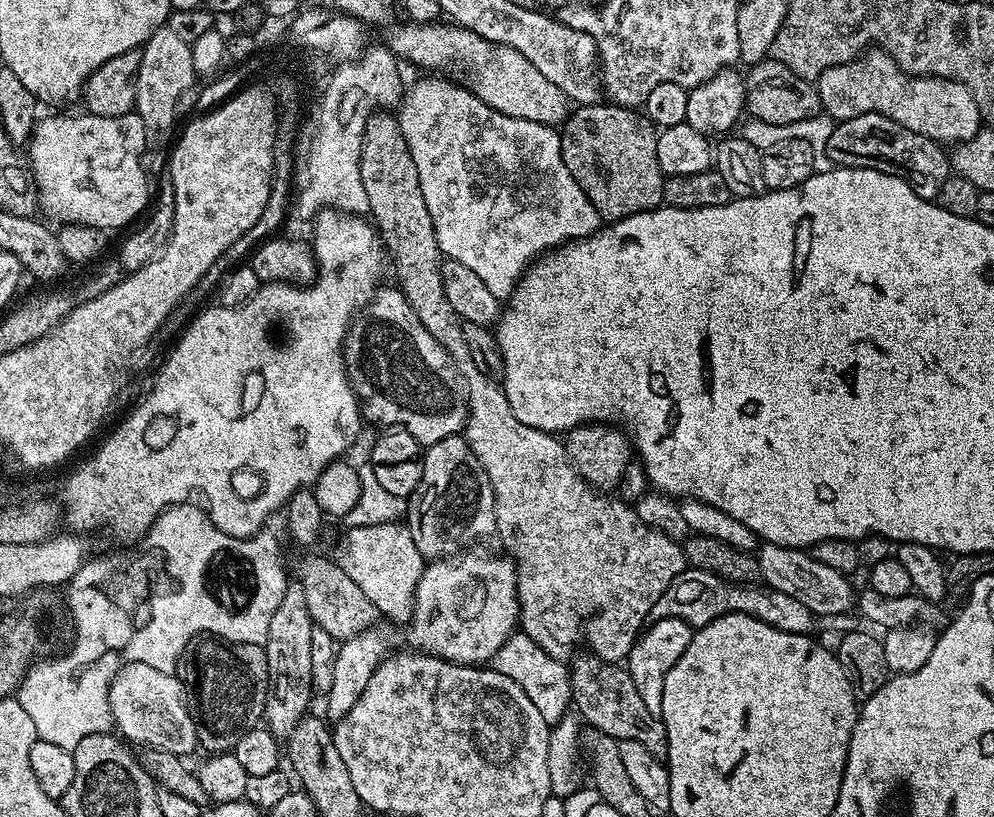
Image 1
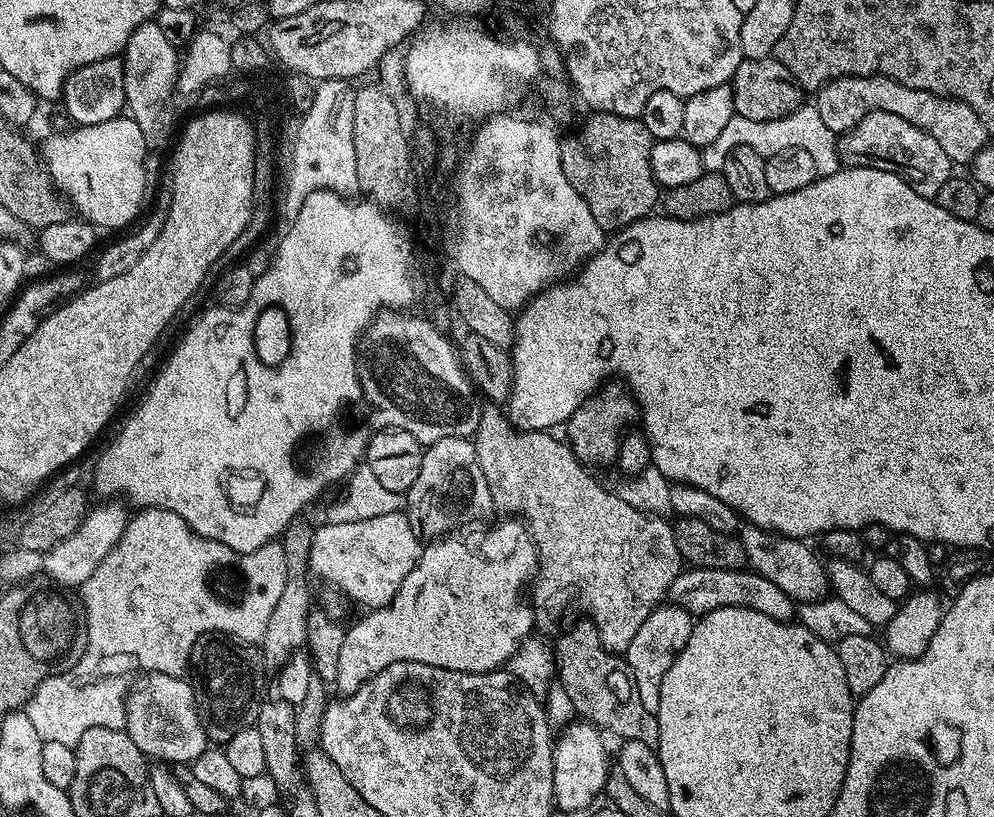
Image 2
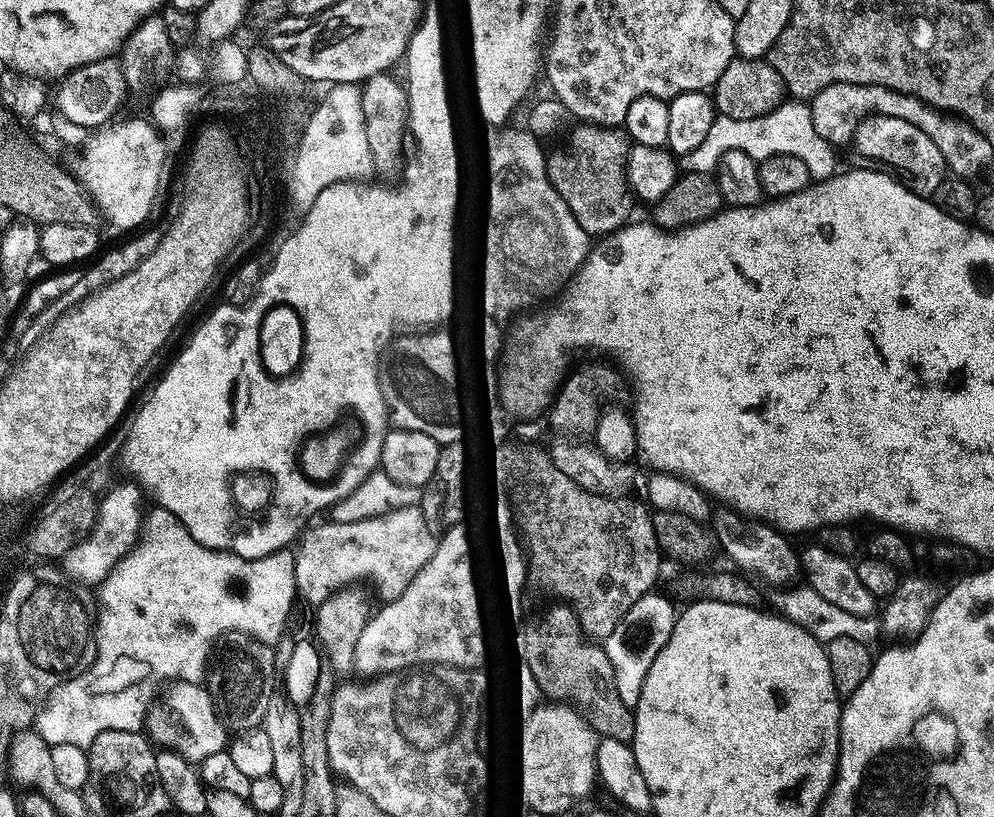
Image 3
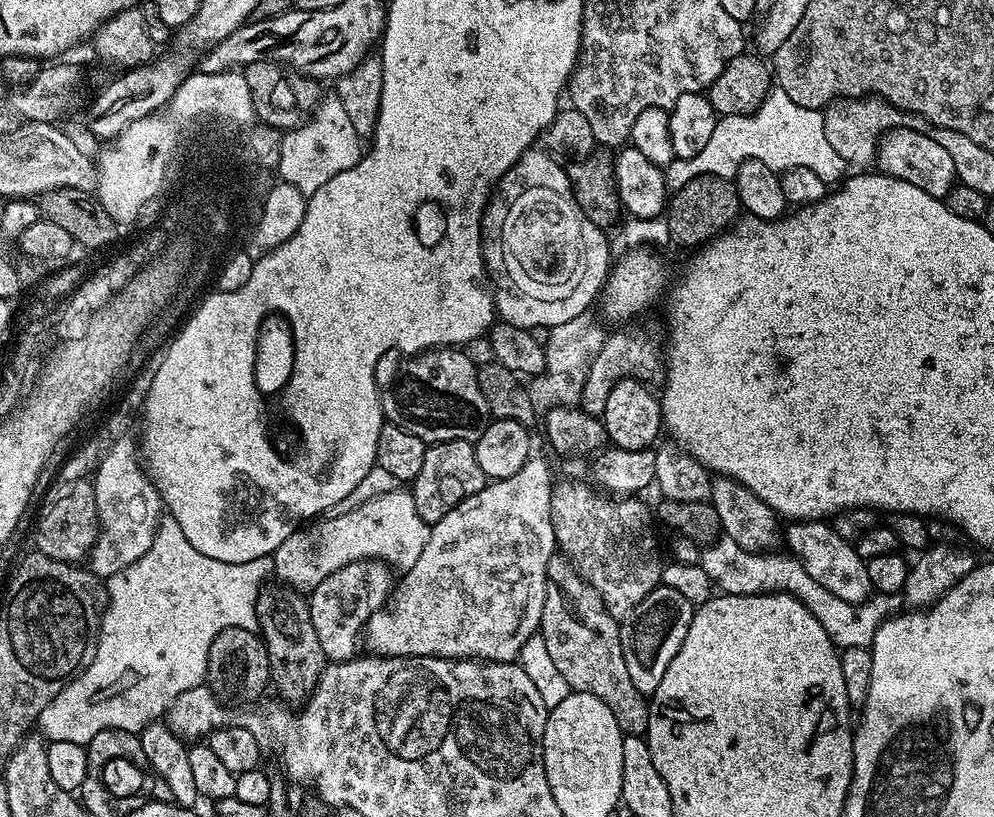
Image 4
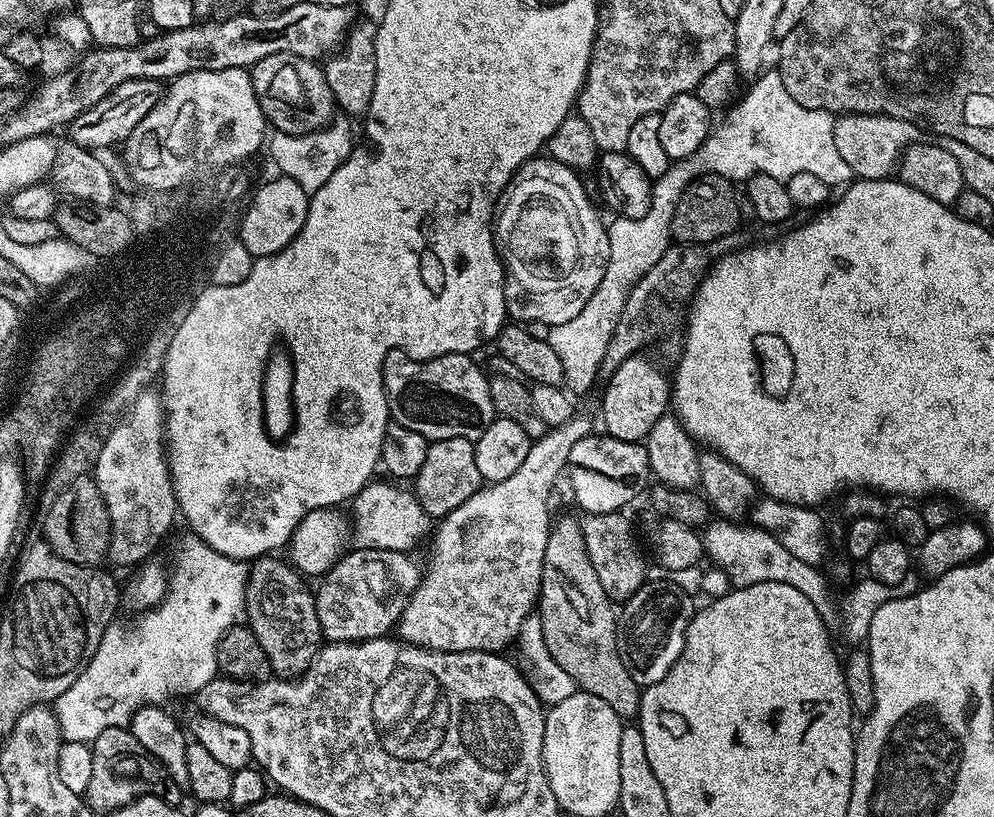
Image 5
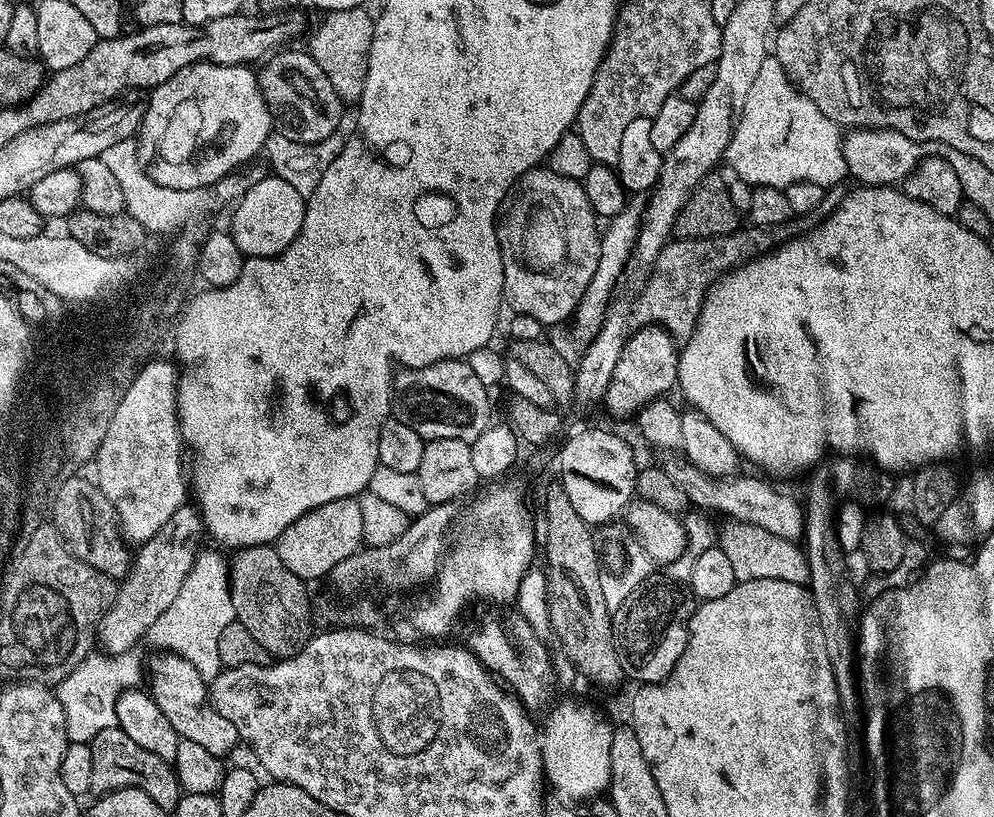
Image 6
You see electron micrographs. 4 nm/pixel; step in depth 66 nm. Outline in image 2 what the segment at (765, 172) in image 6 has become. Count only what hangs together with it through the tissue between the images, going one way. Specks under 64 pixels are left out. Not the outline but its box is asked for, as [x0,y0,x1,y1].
[714,106,841,176]

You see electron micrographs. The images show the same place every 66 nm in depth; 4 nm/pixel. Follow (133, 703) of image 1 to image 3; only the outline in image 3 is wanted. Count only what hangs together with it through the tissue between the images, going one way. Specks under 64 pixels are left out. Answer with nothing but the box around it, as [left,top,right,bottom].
[146,683,226,762]

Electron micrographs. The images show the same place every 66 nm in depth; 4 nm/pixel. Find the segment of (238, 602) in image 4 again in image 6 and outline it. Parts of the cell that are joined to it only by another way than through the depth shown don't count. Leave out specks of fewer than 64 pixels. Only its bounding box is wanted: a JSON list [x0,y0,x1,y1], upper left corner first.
[55,551,236,742]

